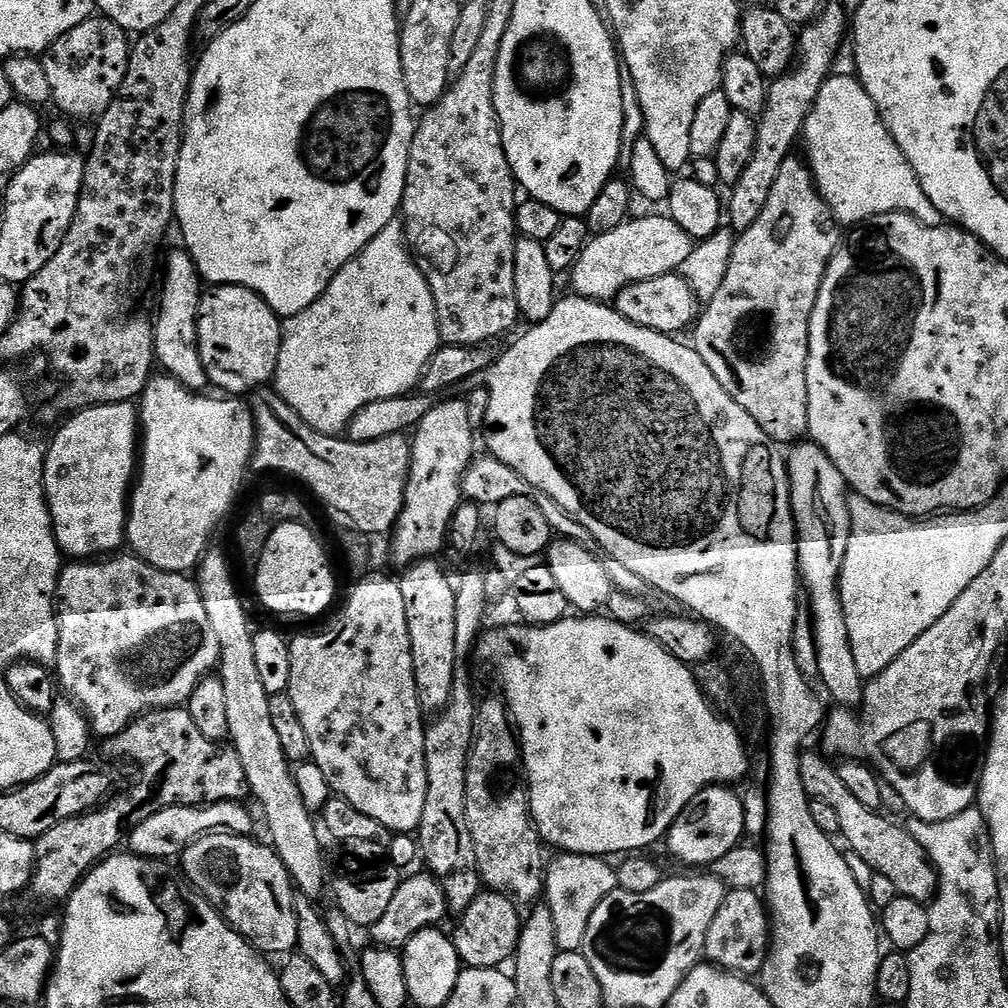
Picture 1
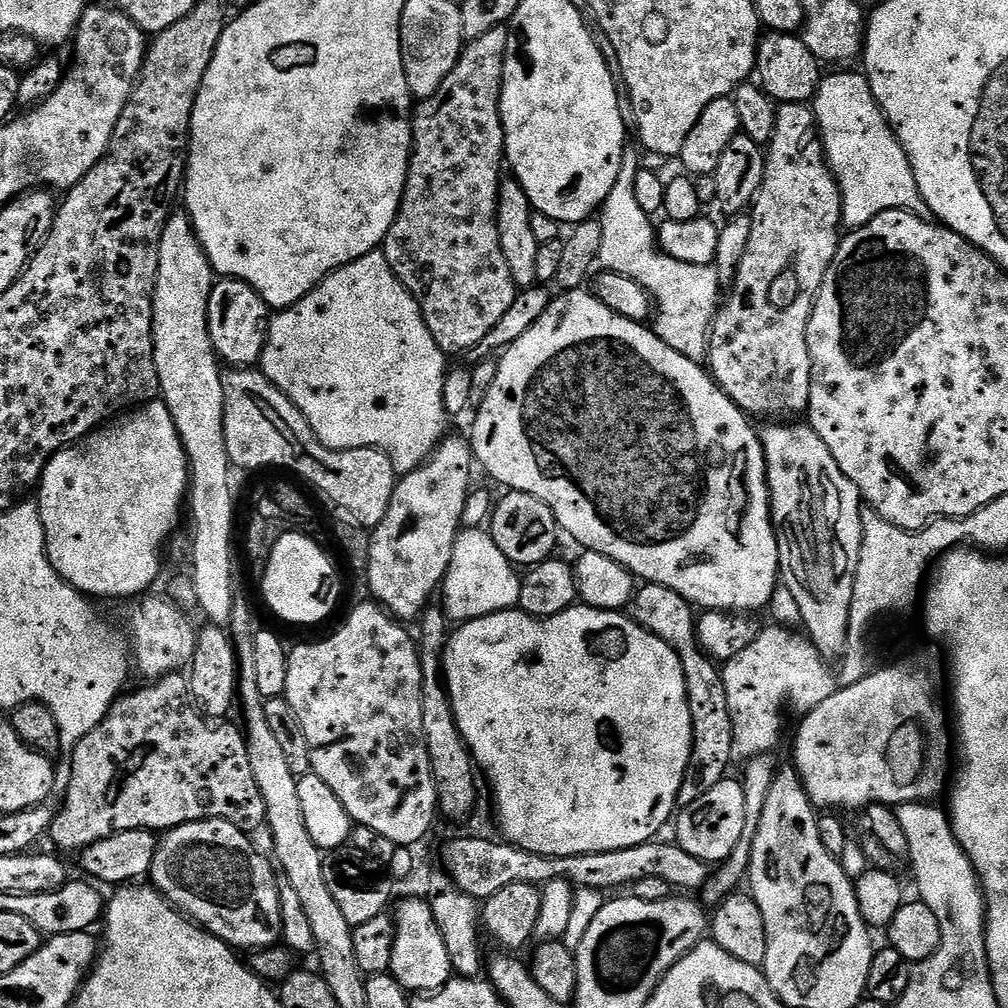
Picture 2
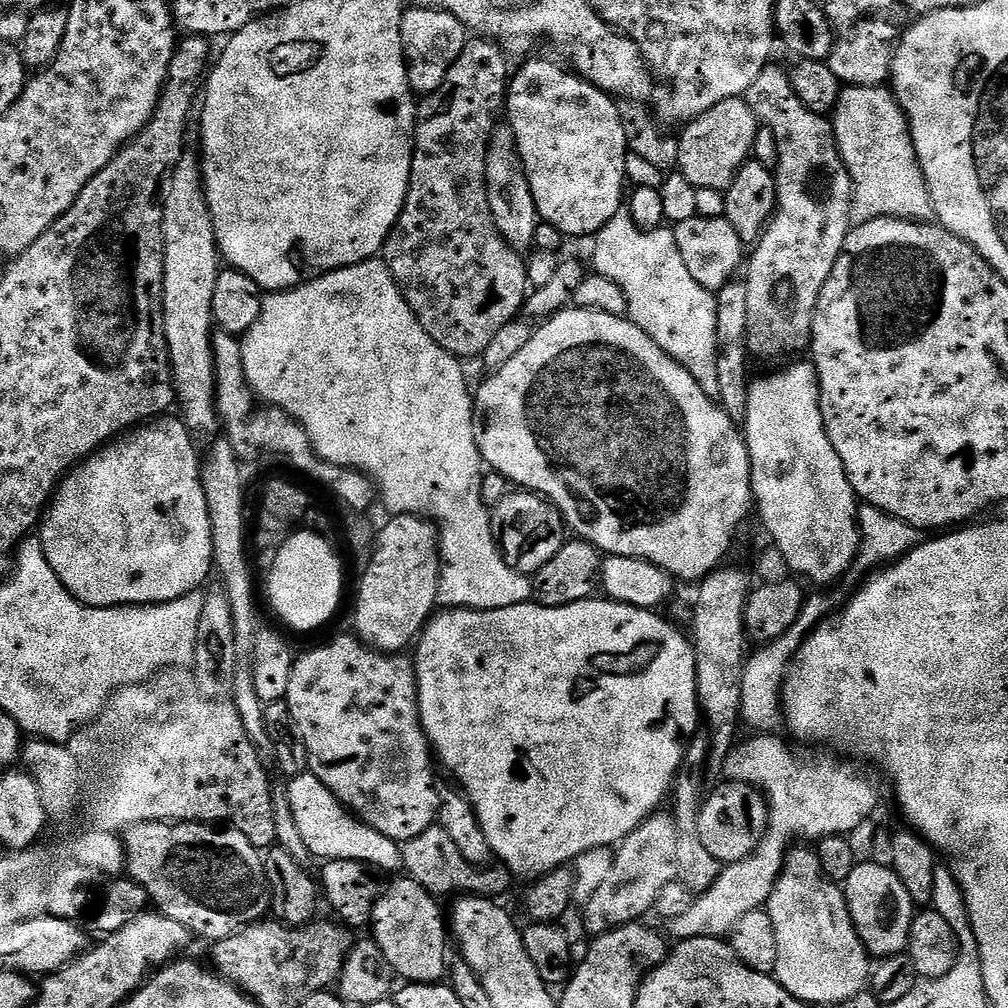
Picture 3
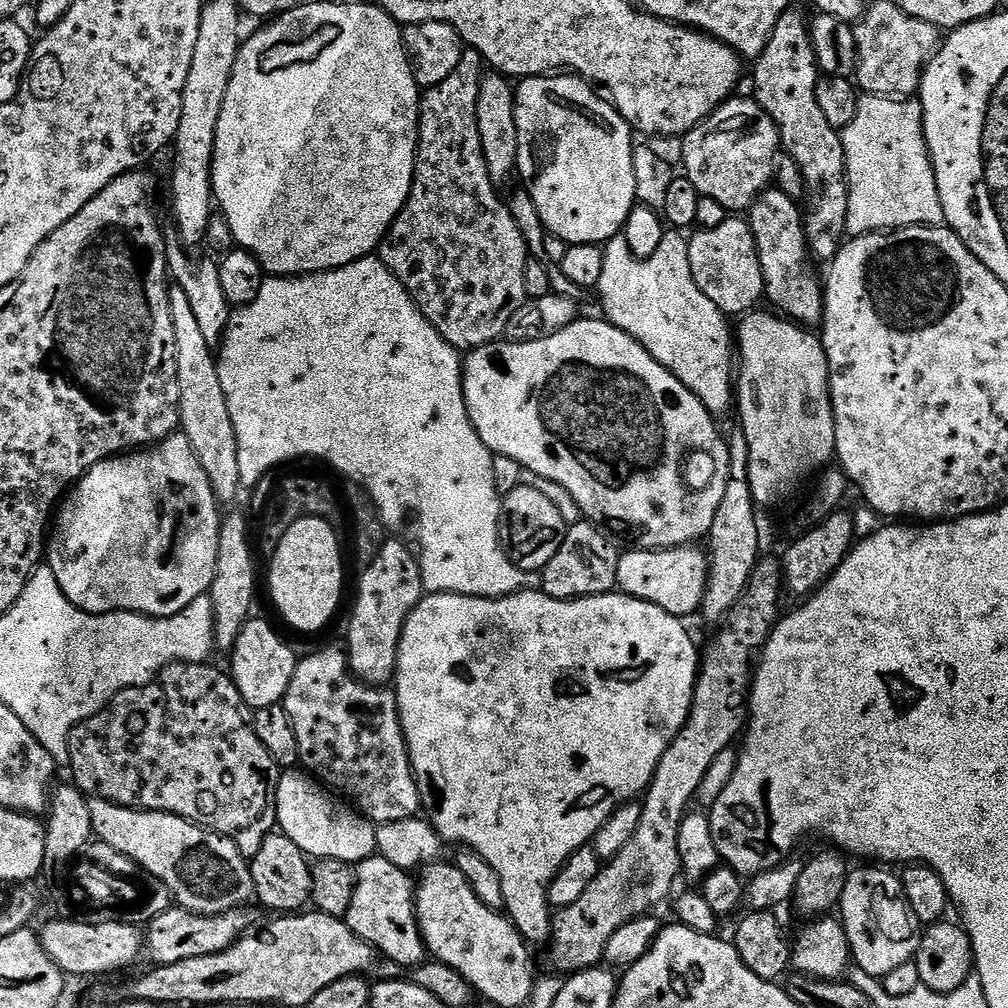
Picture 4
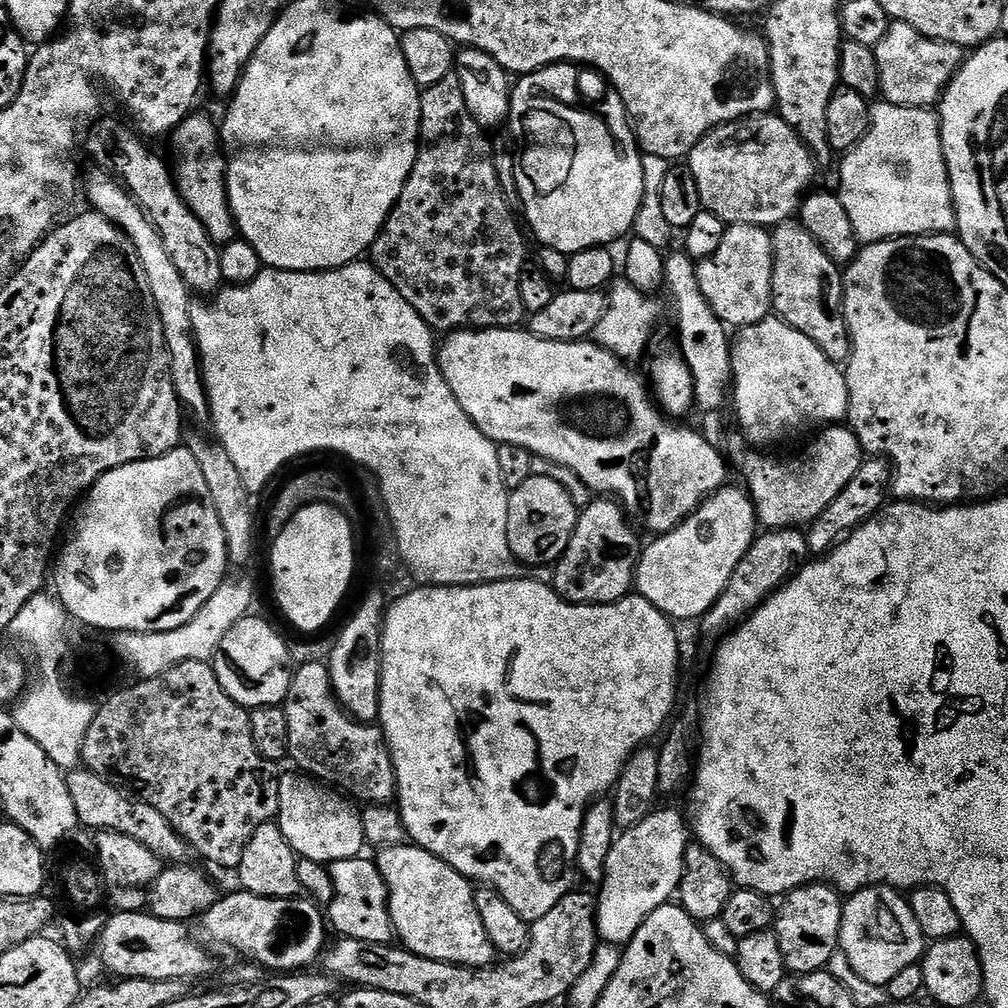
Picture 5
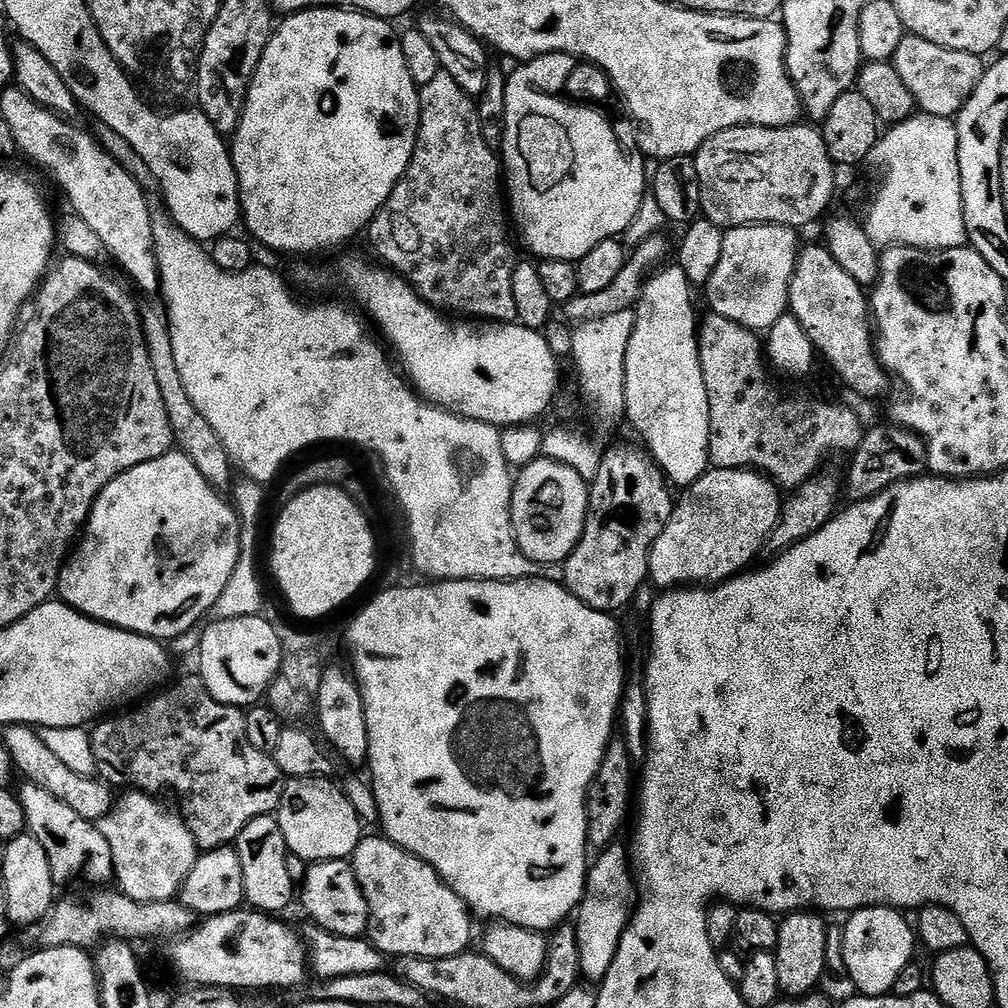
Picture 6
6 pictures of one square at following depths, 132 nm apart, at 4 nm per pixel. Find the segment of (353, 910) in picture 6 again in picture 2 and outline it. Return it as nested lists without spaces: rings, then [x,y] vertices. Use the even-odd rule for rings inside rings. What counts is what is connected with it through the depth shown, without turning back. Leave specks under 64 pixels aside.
[[[427,899],[404,900],[395,905],[396,937],[390,974],[409,994],[431,994],[437,992],[443,984],[453,979],[450,954],[446,954],[446,942],[434,923],[434,914],[430,914]]]

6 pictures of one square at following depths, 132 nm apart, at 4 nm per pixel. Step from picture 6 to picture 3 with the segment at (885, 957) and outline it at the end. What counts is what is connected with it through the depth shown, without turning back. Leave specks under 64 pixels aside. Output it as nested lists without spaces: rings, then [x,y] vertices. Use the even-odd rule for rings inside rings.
[[[860,862],[855,865],[850,876],[842,883],[844,897],[858,938],[869,957],[898,956],[908,947],[914,905],[910,894],[906,894],[906,886],[898,882],[898,874],[887,863],[874,863]]]

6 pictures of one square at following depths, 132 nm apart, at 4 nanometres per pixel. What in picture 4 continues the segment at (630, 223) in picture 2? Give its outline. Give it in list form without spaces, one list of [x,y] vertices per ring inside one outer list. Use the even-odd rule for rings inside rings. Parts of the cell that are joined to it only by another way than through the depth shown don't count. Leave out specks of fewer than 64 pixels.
[[[680,230],[665,231],[662,246],[650,254],[650,258],[639,260],[632,255],[630,246],[626,246],[623,234],[616,236],[603,245],[602,282],[598,289],[600,304],[604,307],[603,319],[630,334],[643,348],[690,394],[694,394],[706,406],[708,413],[714,418],[721,418],[734,408],[734,334],[728,330],[729,317],[725,316],[702,290],[698,290],[698,282],[694,282],[694,274],[690,274],[690,258],[688,257],[689,237]]]

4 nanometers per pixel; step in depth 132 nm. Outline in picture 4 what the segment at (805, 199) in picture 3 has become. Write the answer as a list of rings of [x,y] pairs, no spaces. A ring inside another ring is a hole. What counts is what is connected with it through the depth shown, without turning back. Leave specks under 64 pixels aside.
[[[786,11],[782,14],[782,18],[778,18],[778,26],[774,26],[774,34],[770,34],[770,42],[766,42],[766,50],[762,50],[762,54],[755,61],[756,73],[752,76],[752,84],[756,87],[754,99],[762,106],[762,110],[766,110],[766,114],[770,114],[780,135],[781,149],[797,163],[804,179],[806,203],[808,202],[804,218],[804,233],[808,235],[811,255],[817,261],[830,262],[836,257],[840,245],[846,240],[844,227],[848,213],[848,171],[841,133],[834,126],[830,126],[830,122],[826,122],[822,109],[818,106],[816,87],[822,73],[816,64],[810,20],[807,15],[804,17],[802,13],[796,11]]]

